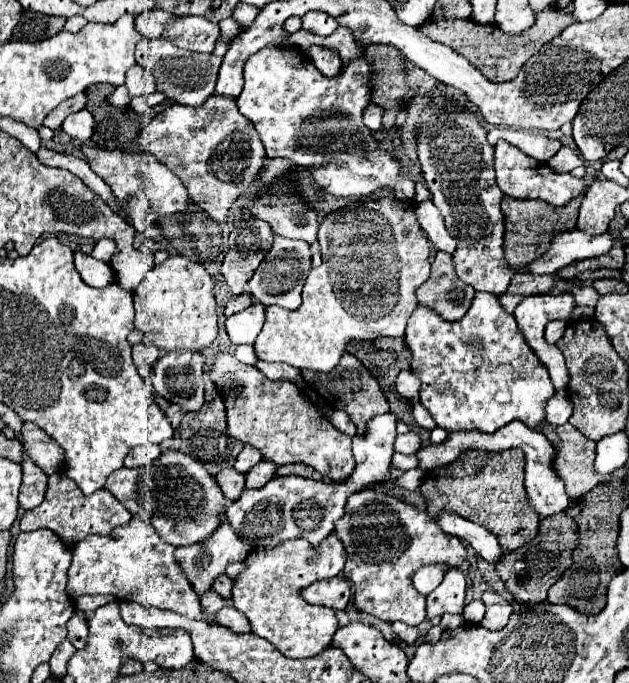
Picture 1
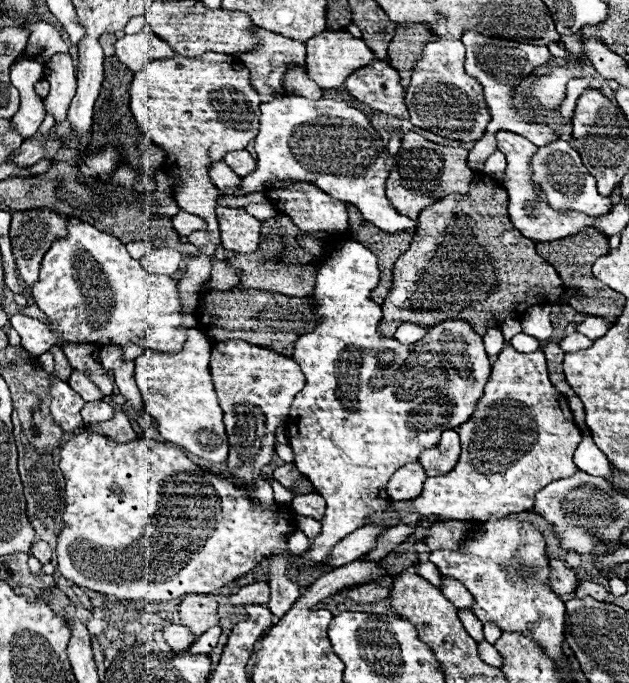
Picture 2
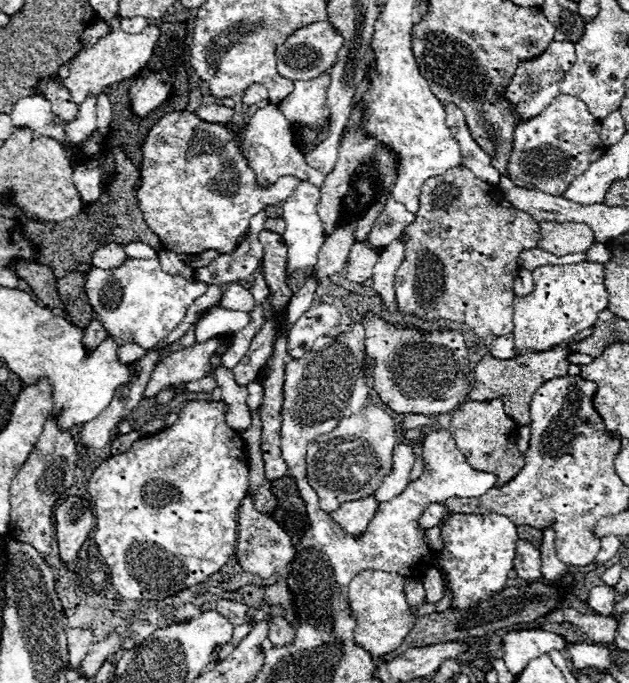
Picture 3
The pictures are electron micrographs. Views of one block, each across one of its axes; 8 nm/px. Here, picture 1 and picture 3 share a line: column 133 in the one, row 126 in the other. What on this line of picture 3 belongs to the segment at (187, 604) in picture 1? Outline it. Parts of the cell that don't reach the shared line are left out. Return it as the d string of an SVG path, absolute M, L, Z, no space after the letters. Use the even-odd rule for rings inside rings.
M560 94L538 116L534 116L532 120L522 122L522 124L516 126L516 130L514 130L514 146L512 146L510 164L508 164L508 178L514 184L522 186L522 188L536 188L536 190L542 190L546 194L560 196L576 176L586 172L586 168L594 160L602 158L604 150L606 150L606 146L600 140L600 122L588 112L586 104L582 100L578 100L576 96Z

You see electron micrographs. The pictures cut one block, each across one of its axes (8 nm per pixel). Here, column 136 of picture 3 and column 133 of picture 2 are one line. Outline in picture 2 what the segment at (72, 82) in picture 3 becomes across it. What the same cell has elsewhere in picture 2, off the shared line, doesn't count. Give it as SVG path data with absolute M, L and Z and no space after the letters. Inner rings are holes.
M144 28L138 34L126 34L126 36L118 38L116 56L132 72L140 72L148 62L170 58L170 56L174 56L174 52L156 34L152 34L148 28Z

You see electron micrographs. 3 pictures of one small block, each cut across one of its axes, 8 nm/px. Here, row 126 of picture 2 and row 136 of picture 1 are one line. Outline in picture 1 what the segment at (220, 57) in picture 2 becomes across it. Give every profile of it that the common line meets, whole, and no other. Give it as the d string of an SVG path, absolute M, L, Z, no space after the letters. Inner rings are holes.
M216 94L210 96L202 106L196 106L196 108L182 106L182 104L168 106L164 112L160 112L156 118L152 118L146 124L138 142L142 150L152 152L164 166L168 166L182 180L190 198L218 222L226 218L236 198L246 192L246 188L252 184L252 180L256 178L266 158L264 146L252 122L238 112L238 106L232 98L220 98Z

